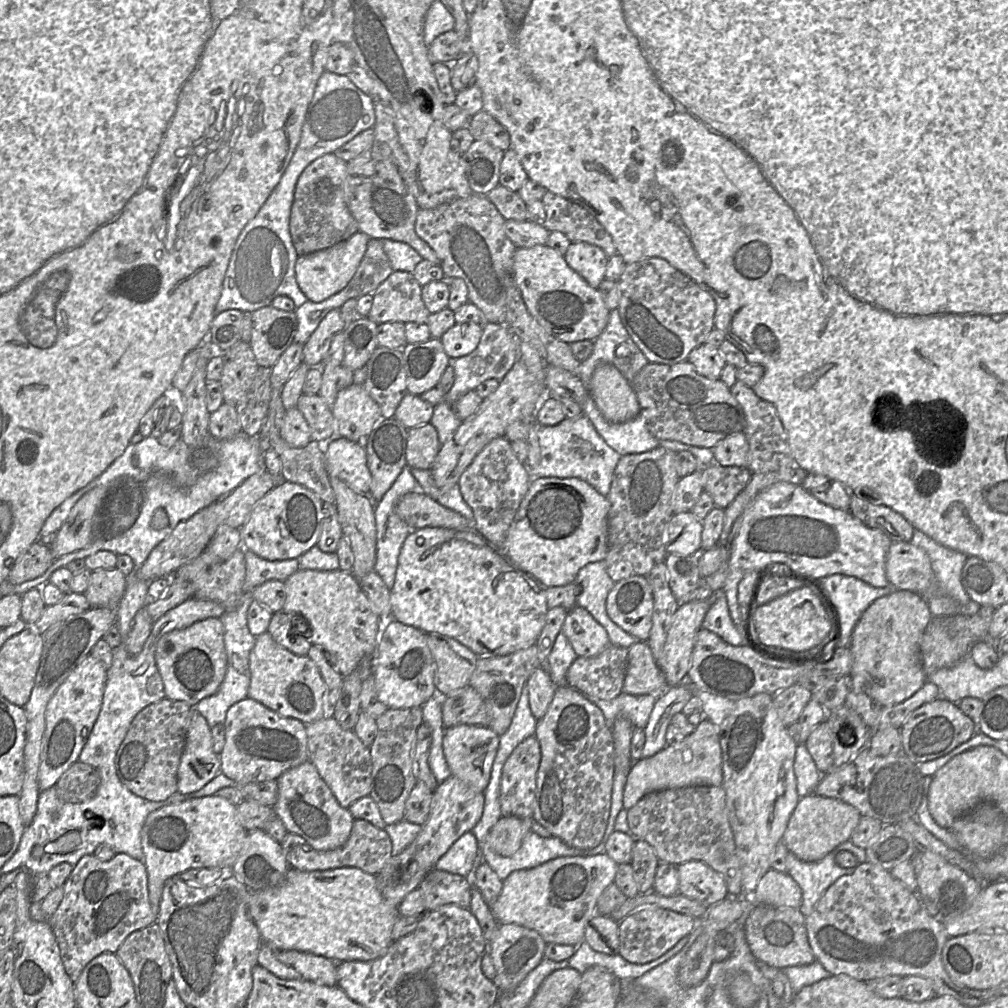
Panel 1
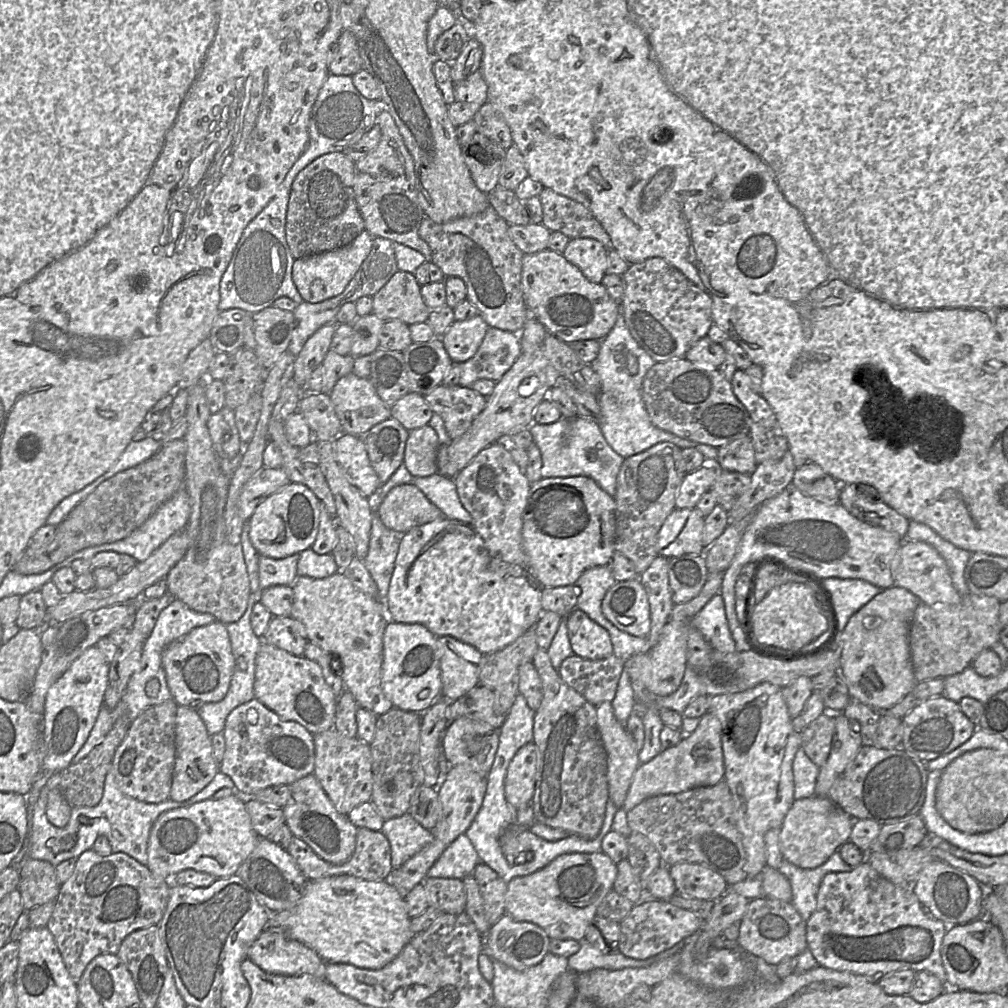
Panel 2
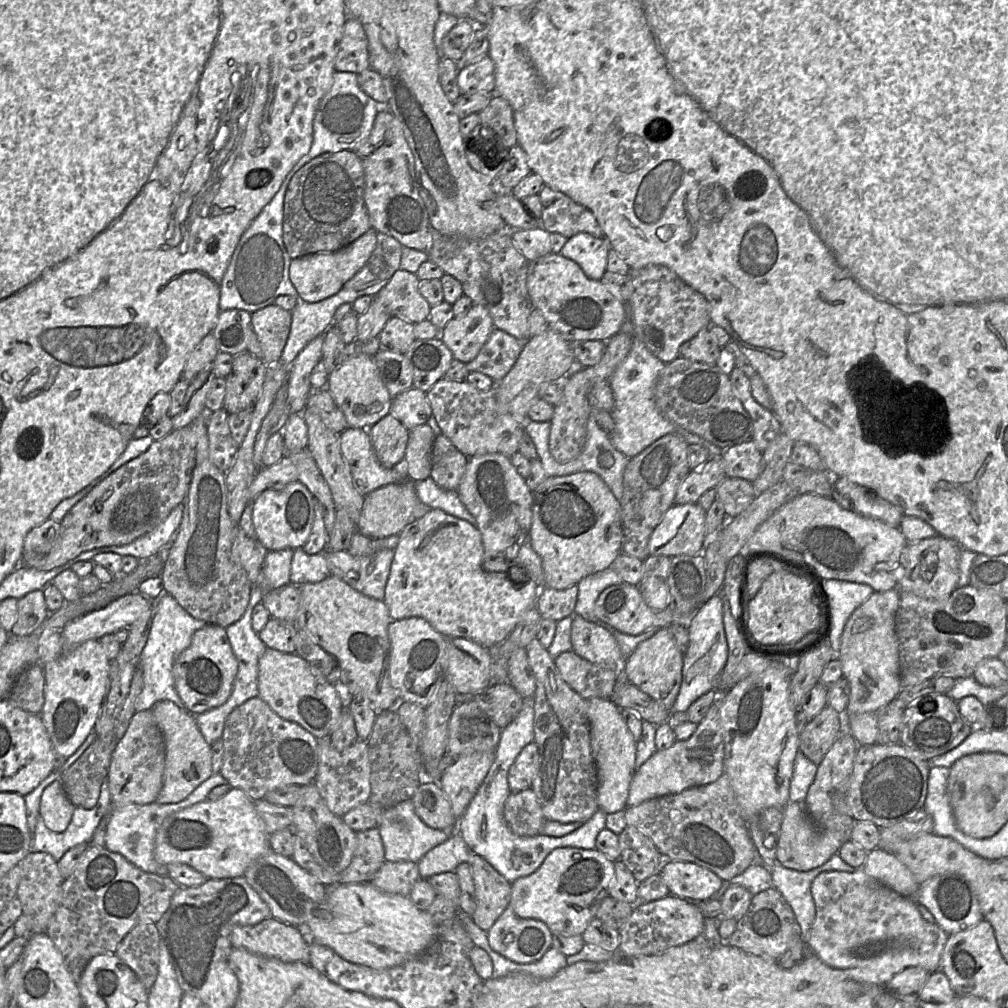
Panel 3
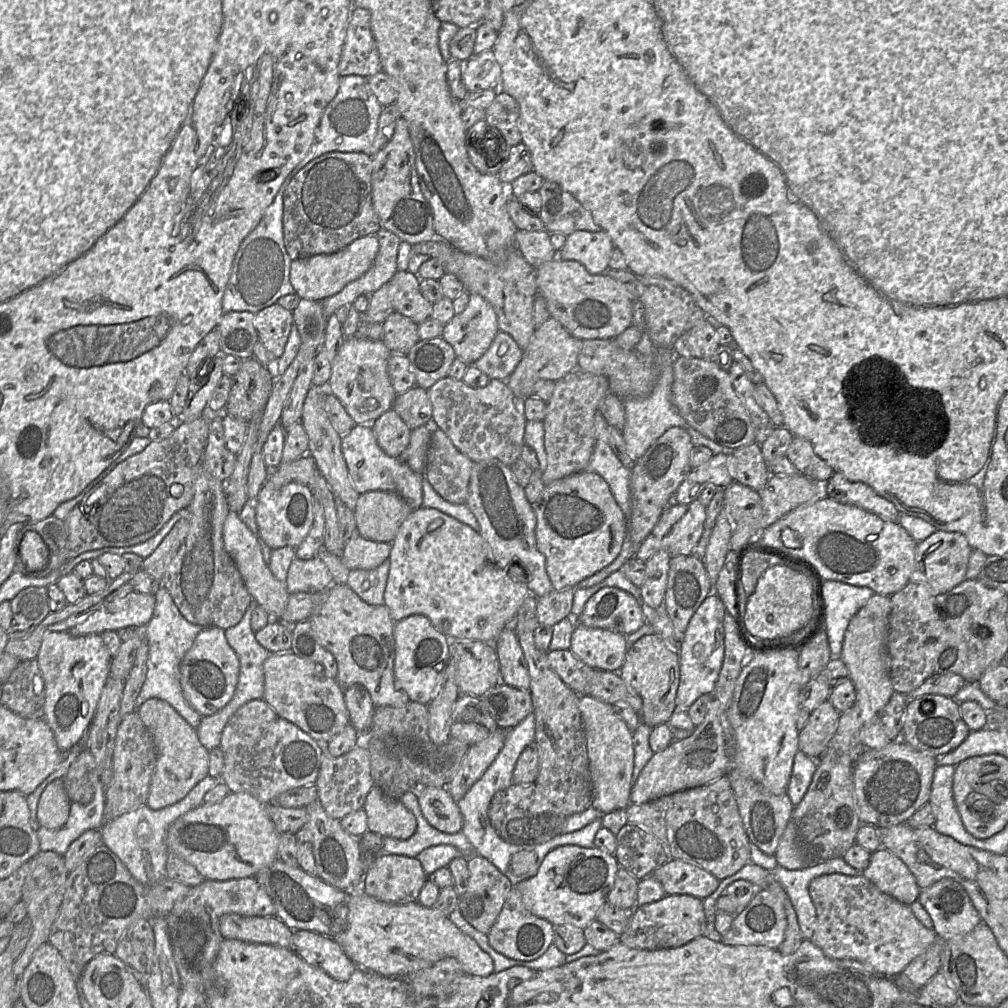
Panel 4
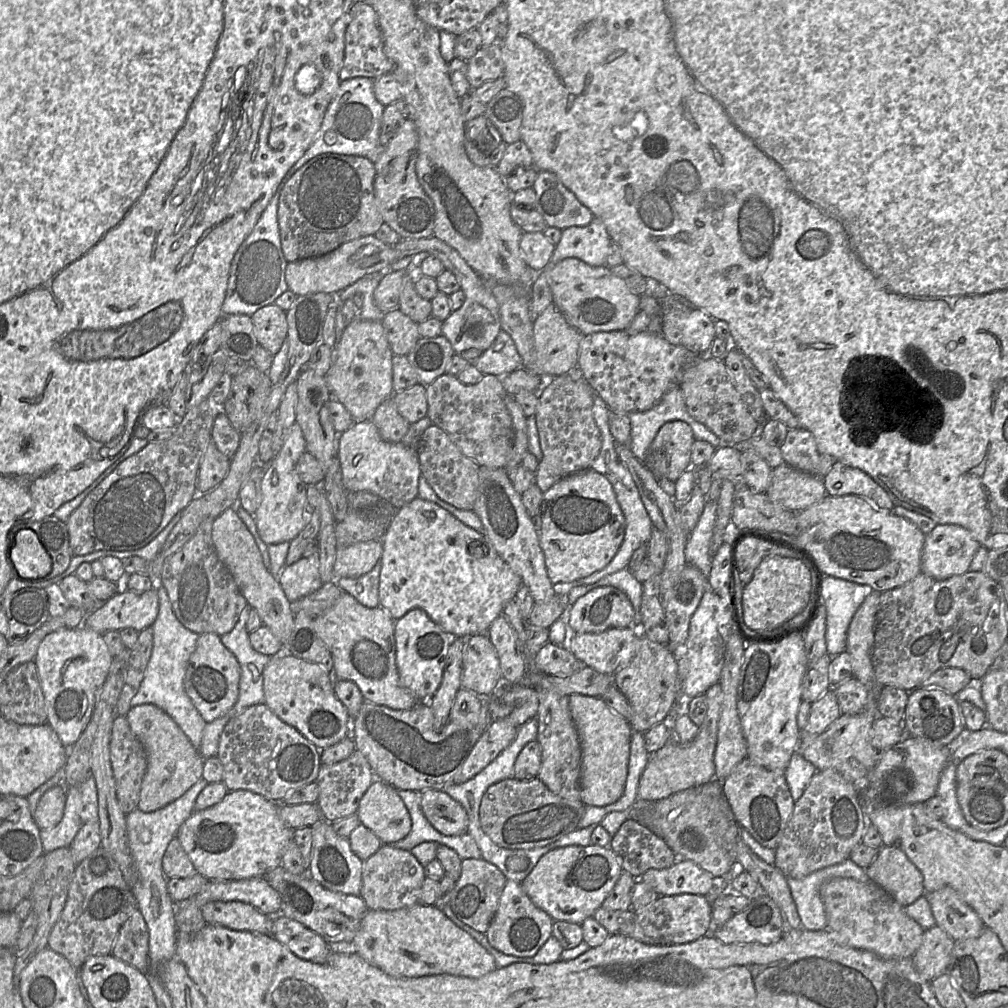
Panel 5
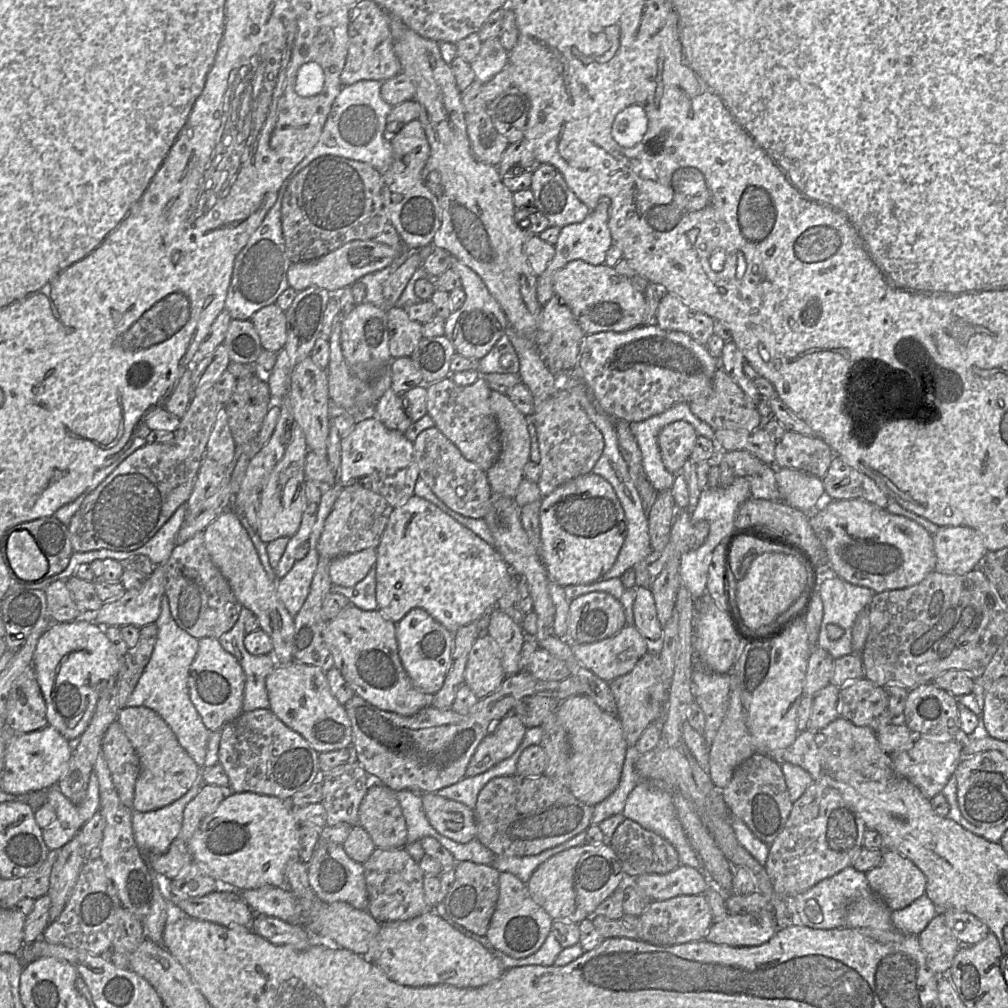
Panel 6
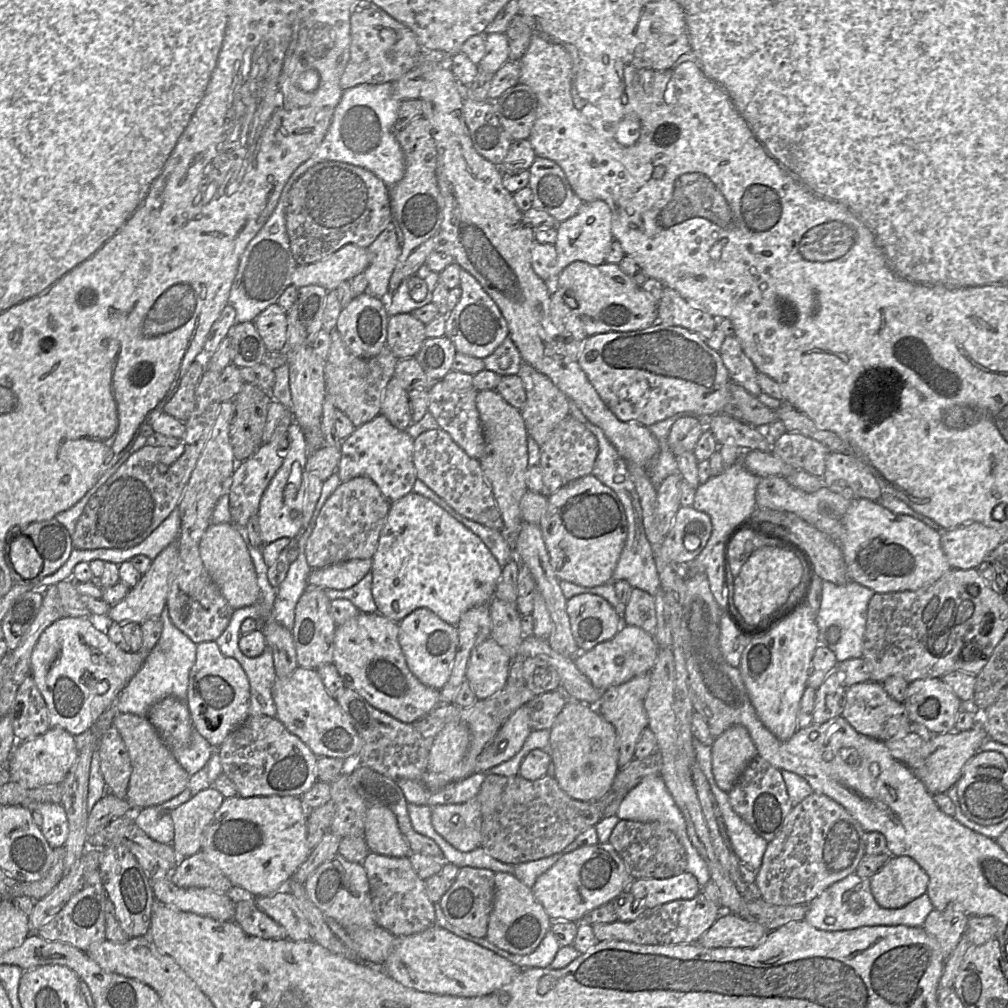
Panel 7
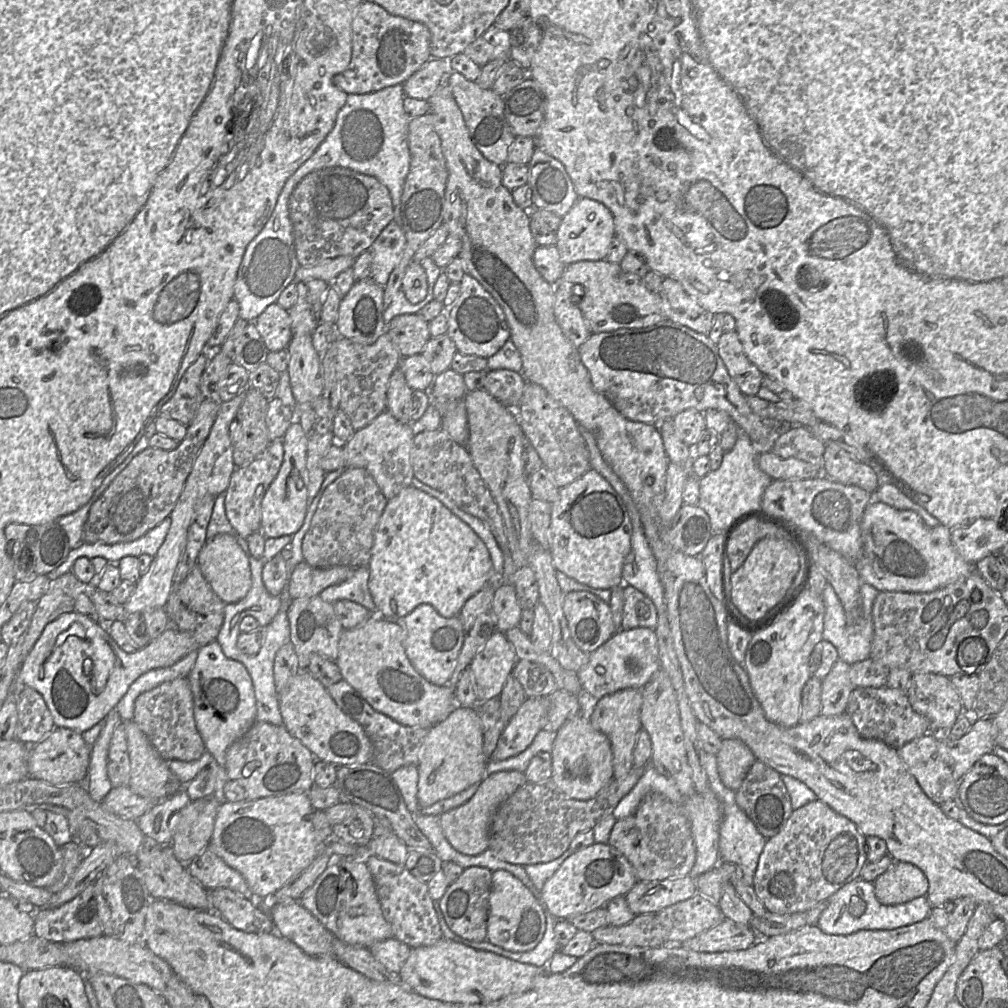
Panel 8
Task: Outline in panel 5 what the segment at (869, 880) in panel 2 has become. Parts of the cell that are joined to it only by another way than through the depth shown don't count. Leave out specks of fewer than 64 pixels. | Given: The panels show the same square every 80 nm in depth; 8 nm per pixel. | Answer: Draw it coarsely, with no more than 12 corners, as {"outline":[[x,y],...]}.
{"outline":[[872,881],[821,886],[824,930],[885,959],[925,930]]}

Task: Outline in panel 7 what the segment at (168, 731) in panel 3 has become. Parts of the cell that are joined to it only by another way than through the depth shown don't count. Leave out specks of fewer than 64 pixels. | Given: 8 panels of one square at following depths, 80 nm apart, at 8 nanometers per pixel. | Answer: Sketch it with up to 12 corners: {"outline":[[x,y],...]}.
{"outline":[[118,712],[130,756],[126,799],[162,804],[191,776],[146,716]]}

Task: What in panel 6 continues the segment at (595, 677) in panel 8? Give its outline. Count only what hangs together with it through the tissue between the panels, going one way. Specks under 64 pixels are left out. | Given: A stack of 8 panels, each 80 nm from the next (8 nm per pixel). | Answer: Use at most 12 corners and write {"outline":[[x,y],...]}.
{"outline":[[634,625],[573,644],[577,661],[608,683],[630,672],[650,643]]}

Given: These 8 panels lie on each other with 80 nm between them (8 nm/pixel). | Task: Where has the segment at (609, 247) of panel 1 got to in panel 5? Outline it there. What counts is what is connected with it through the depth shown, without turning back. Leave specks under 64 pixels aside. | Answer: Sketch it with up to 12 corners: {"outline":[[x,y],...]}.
{"outline":[[539,171],[534,208],[547,226],[594,216],[556,174]]}

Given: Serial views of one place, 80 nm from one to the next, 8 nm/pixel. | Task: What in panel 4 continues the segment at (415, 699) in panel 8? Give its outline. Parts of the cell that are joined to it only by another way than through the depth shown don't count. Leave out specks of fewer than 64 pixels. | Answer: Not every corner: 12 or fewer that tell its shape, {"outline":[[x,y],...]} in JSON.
{"outline":[[346,584],[315,593],[308,621],[335,680],[374,707],[395,688],[395,622]]}

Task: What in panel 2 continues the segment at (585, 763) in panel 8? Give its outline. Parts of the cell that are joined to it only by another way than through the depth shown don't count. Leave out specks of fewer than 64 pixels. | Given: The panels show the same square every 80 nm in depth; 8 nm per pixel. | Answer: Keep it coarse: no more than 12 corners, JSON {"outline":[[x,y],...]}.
{"outline":[[611,702],[596,706],[609,800],[622,808],[638,751]]}

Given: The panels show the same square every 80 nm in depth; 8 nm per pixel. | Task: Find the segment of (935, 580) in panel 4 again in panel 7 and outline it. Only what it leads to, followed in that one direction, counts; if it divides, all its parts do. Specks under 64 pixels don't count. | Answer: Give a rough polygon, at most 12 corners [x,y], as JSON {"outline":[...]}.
{"outline":[[978,522],[941,531],[951,568],[977,569],[1001,543]]}

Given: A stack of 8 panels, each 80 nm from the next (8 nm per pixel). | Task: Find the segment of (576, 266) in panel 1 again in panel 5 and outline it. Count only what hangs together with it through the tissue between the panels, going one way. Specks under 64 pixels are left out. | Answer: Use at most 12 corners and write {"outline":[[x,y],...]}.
{"outline":[[604,223],[562,230],[550,264],[577,258],[604,266],[611,244]]}

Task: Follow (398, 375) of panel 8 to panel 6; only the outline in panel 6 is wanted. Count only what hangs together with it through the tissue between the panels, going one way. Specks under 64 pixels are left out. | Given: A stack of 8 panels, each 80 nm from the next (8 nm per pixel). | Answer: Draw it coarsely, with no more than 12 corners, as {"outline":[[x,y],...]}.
{"outline":[[389,388],[374,408],[388,429],[404,433],[412,421],[400,394]]}

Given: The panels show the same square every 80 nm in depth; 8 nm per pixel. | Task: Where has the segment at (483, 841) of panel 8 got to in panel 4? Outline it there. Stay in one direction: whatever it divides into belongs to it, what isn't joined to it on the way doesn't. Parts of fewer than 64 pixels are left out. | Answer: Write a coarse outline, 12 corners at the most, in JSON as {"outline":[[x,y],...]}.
{"outline":[[446,788],[417,791],[432,827],[462,831],[463,816]]}

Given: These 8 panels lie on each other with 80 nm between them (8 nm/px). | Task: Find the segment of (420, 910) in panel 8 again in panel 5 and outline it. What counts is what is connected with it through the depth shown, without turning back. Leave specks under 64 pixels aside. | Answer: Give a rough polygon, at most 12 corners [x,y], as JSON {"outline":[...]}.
{"outline":[[383,844],[363,862],[368,910],[421,903],[424,867]]}

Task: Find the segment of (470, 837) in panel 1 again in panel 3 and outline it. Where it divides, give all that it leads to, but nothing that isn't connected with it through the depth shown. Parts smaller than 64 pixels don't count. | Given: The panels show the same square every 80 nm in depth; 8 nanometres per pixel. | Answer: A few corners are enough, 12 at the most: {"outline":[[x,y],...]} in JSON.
{"outline":[[458,832],[425,853],[419,875],[454,872],[474,853]]}

